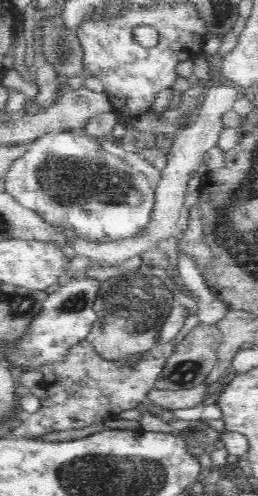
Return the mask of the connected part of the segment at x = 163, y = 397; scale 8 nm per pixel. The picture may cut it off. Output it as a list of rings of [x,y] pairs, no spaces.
[[[206,383],[192,389],[176,389],[176,391],[170,389],[161,390],[154,387],[148,391],[146,398],[156,405],[171,410],[186,409],[202,404],[202,400],[211,393],[213,388],[214,385]]]

